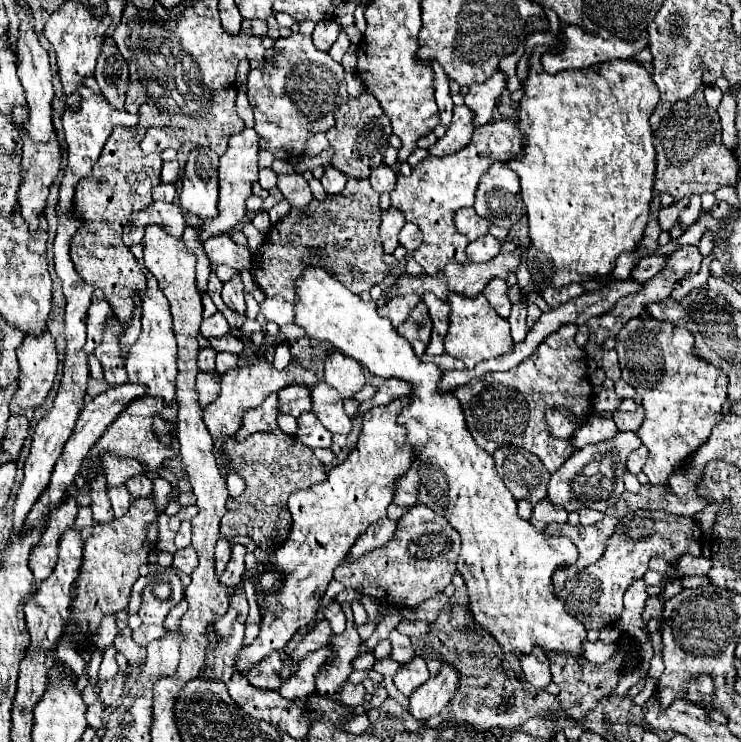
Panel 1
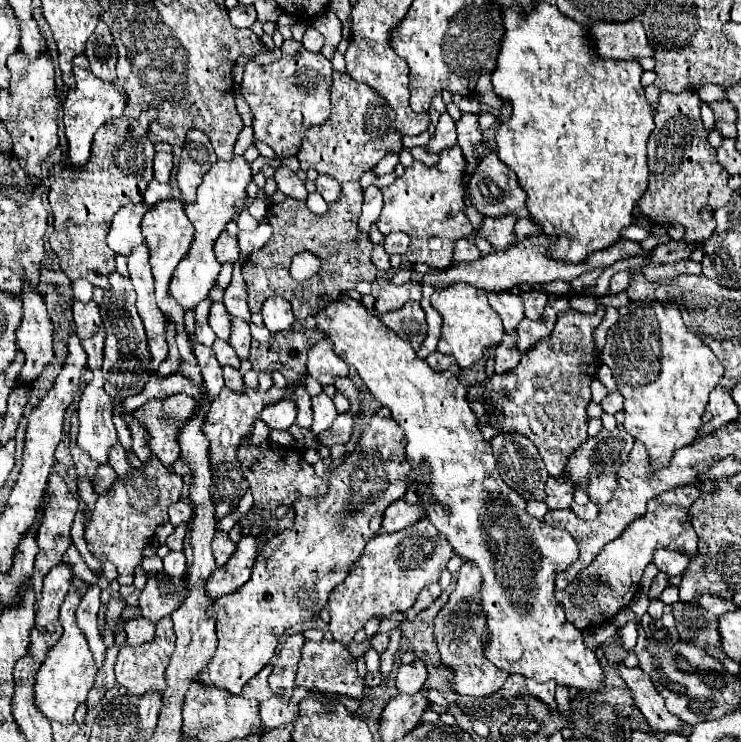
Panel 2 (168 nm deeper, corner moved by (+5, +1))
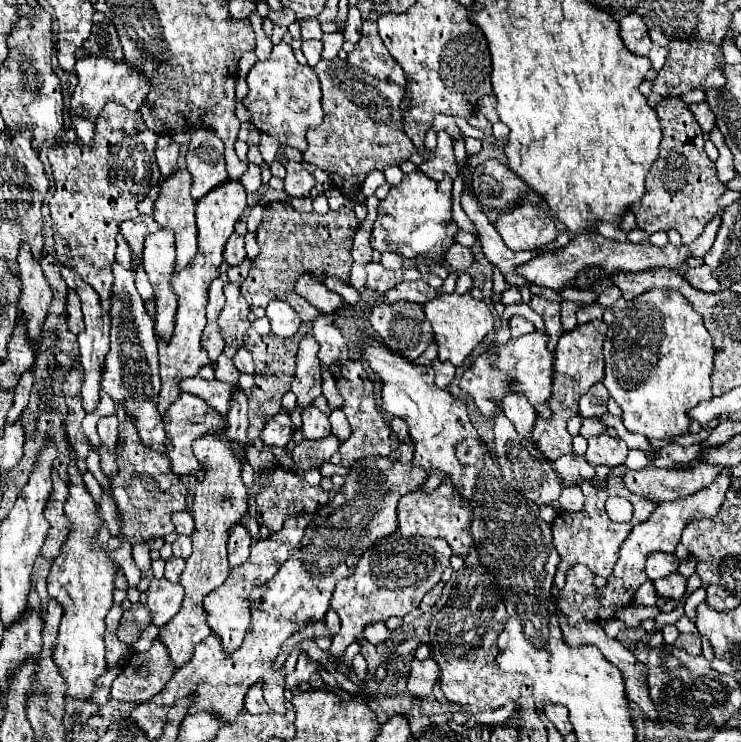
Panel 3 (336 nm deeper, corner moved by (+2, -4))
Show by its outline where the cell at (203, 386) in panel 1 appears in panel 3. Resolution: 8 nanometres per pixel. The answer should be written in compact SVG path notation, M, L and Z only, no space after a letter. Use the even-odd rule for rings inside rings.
M209 321L209 323L205 325L201 343L203 343L203 349L209 353L211 361L215 363L215 359L221 355L223 345L225 345L225 341L221 339L221 331L219 331L219 327L217 327L217 321Z

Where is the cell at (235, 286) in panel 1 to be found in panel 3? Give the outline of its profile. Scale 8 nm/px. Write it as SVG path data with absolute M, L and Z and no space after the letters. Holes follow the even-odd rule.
M241 347L241 349L237 351L237 355L233 357L233 363L235 363L235 367L237 367L241 373L251 373L251 375L253 375L253 359L251 359L251 353L249 353L245 347Z

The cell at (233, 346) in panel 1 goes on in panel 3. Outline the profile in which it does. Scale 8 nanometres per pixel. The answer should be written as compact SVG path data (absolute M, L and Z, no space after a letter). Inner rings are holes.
M221 355L215 361L215 377L221 381L229 381L229 383L237 383L239 381L239 371L235 369L233 361L227 355Z

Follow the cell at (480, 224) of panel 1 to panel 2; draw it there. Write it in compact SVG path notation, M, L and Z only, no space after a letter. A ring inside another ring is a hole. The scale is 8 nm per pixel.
M502 216L502 218L484 218L482 226L476 228L476 236L488 240L494 248L504 250L508 244L514 242L514 222L516 216Z

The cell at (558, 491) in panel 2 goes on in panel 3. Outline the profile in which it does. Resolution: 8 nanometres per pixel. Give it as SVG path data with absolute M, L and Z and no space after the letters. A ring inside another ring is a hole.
M565 455L559 457L553 463L557 477L561 479L563 487L575 487L579 481L589 481L589 477L595 477L595 469L589 465L589 461L583 455Z

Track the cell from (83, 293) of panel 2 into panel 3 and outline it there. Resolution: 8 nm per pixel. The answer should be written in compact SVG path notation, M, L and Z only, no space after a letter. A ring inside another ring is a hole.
M61 267L61 275L65 279L65 283L69 285L69 289L73 289L81 303L83 303L83 319L85 319L85 331L77 337L79 341L79 359L81 359L81 365L83 365L83 371L85 371L85 377L83 377L83 387L81 387L81 399L83 399L83 407L87 413L91 413L97 403L99 403L99 387L101 387L101 367L103 367L103 361L105 361L105 355L109 353L109 329L111 329L111 317L109 313L105 313L101 309L101 301L99 301L99 295L97 291L87 285L73 269L69 267Z

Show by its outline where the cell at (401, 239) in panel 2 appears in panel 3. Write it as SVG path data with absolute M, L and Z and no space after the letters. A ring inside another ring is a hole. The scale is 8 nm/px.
M383 253L383 257L381 257L381 265L391 271L401 269L401 263L403 263L403 259L397 253Z

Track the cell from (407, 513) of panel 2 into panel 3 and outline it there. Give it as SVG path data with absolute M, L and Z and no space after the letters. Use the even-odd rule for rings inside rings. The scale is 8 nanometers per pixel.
M443 479L441 485L431 493L415 491L405 495L399 501L397 515L399 515L399 531L405 537L411 537L411 535L441 537L449 543L449 547L453 547L453 553L461 557L465 557L473 545L473 535L469 531L469 519L473 515L473 507L471 503L465 503L465 499L457 495L457 491L453 491L453 485L449 483L449 479Z

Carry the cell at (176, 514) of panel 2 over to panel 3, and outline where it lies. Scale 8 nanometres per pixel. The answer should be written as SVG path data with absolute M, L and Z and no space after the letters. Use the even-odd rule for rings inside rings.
M179 511L173 515L175 531L179 535L191 535L193 533L193 515L189 511Z

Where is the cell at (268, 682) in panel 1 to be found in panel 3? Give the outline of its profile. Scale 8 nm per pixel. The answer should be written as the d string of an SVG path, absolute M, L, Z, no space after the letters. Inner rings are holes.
M259 681L259 683L255 683L255 685L247 691L245 709L247 709L249 713L267 713L267 711L269 711L269 707L267 707L263 695L261 695L261 687L263 687L263 685L261 685L261 681Z

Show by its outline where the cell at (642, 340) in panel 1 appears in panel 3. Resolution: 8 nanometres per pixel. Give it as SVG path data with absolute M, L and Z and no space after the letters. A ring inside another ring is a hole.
M649 289L647 293L627 301L627 307L623 311L615 313L615 321L609 325L605 343L603 343L603 353L605 353L605 381L603 385L609 389L611 397L617 401L617 405L623 409L623 421L625 427L633 433L643 433L649 439L673 439L677 435L685 435L687 427L691 423L691 419L687 417L687 409L695 407L701 399L711 399L711 371L713 371L713 343L711 343L711 335L707 333L703 319L699 317L699 313L695 313L695 309L689 305L689 301L683 299L683 295L679 291L671 291L671 289Z

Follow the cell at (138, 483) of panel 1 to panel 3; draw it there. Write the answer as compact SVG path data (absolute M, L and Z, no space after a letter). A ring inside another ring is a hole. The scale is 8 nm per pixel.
M109 415L109 417L101 417L99 423L97 423L97 431L99 431L99 437L101 437L101 443L109 449L109 451L115 451L117 447L117 417L115 415Z

